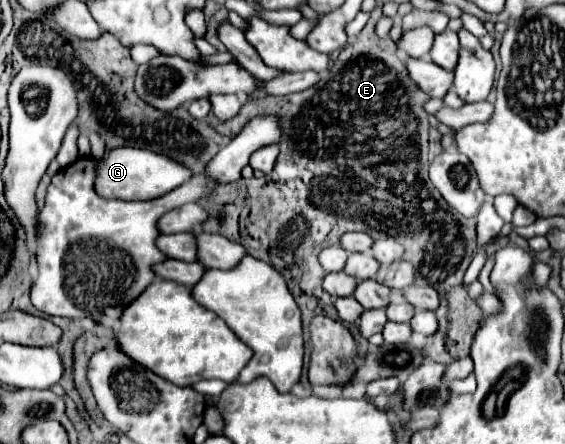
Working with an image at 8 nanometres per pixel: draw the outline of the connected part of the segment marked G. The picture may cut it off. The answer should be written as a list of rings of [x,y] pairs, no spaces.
[[[141,148],[107,150],[101,158],[97,158],[97,166],[95,166],[95,190],[101,198],[153,200],[181,186],[189,178],[191,178],[191,172],[179,162]]]

